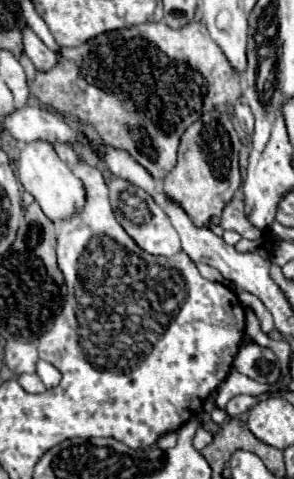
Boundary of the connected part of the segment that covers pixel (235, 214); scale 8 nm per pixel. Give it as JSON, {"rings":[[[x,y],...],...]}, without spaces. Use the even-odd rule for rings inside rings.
{"rings":[[[232,199],[220,217],[220,223],[210,223],[208,229],[212,229],[216,235],[222,235],[226,229],[238,231],[246,239],[258,239],[264,235],[264,231],[252,227],[244,215],[244,201],[242,199]]]}

